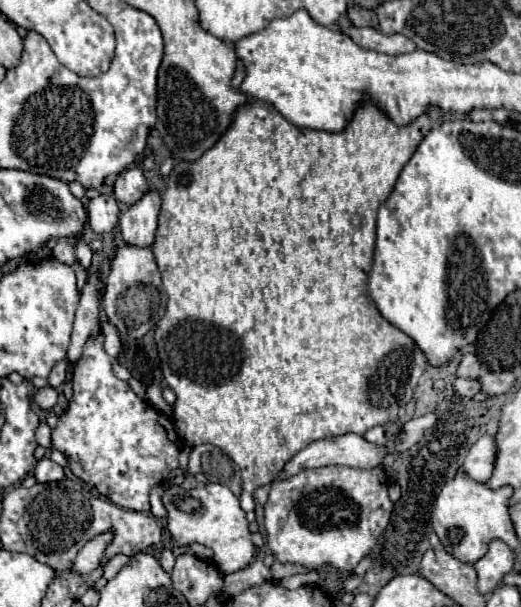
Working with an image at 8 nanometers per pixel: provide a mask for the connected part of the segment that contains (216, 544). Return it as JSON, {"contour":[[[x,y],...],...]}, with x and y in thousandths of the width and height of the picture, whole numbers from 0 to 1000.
{"contour":[[[399,796],[395,802],[380,802],[369,809],[326,799],[319,802],[311,825],[322,839],[322,871],[345,898],[388,895],[411,904],[411,929],[430,947],[461,941],[484,928],[491,901],[484,895],[472,845],[464,842],[457,819],[434,799]]]}

